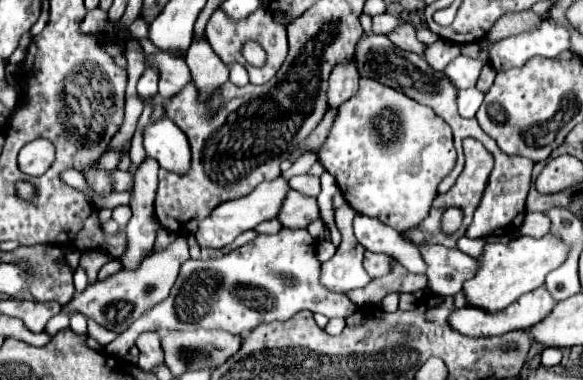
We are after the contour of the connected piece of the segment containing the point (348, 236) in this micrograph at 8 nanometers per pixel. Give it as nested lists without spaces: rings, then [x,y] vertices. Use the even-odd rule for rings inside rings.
[[[344,203],[336,209],[336,225],[342,233],[342,243],[336,255],[322,265],[322,285],[334,293],[348,293],[350,289],[364,287],[370,283],[370,277],[364,273],[362,255],[364,247],[356,241],[352,231],[352,219],[356,211]]]

